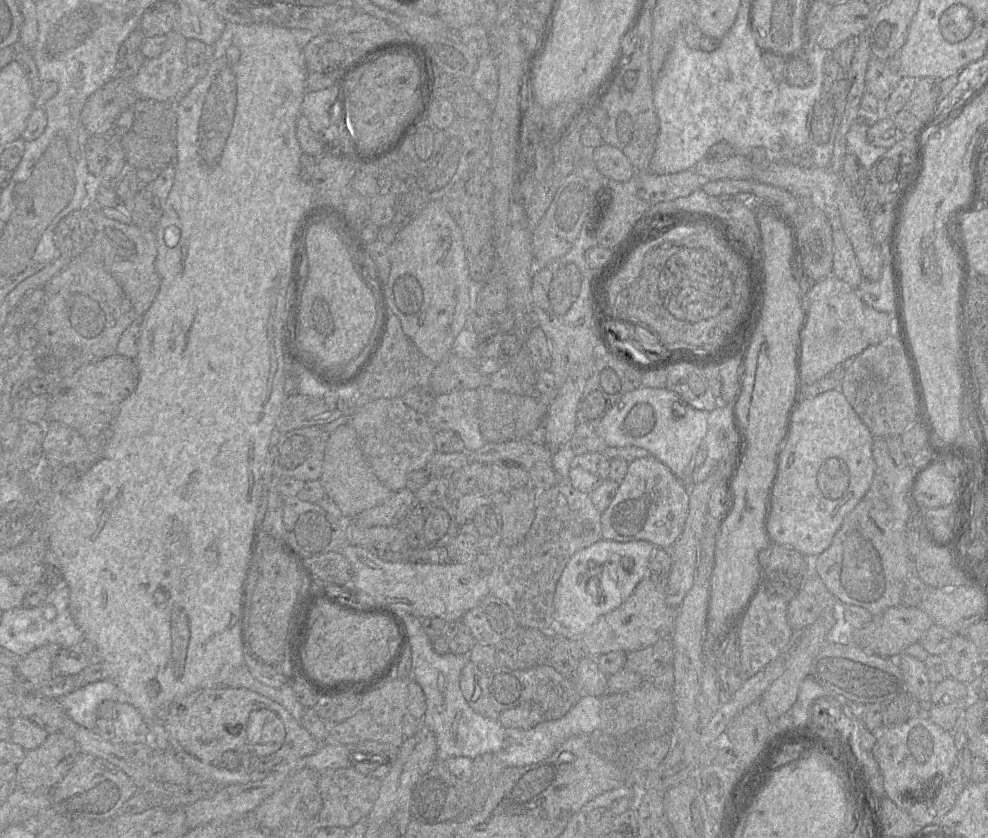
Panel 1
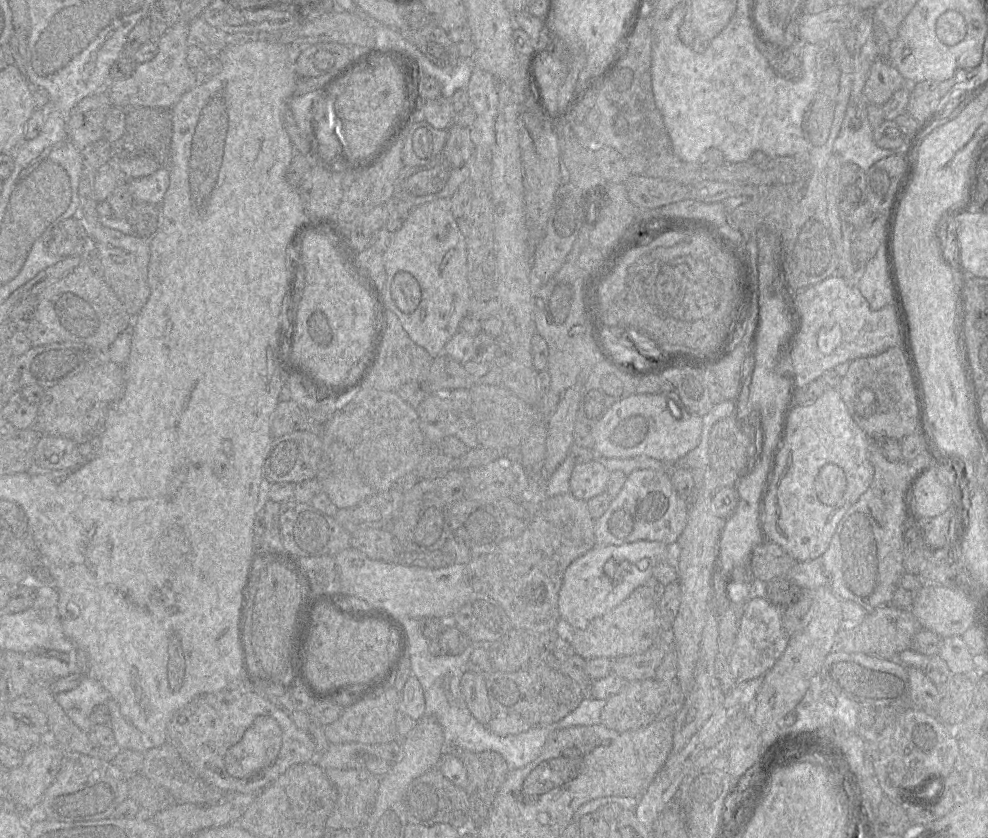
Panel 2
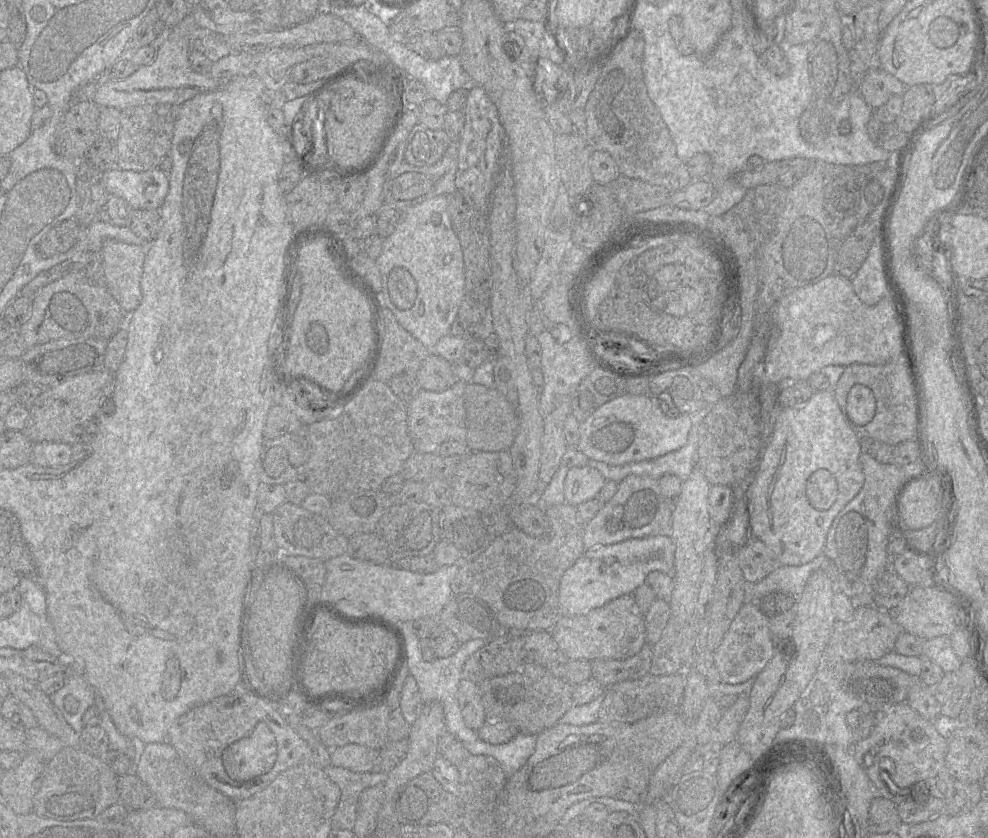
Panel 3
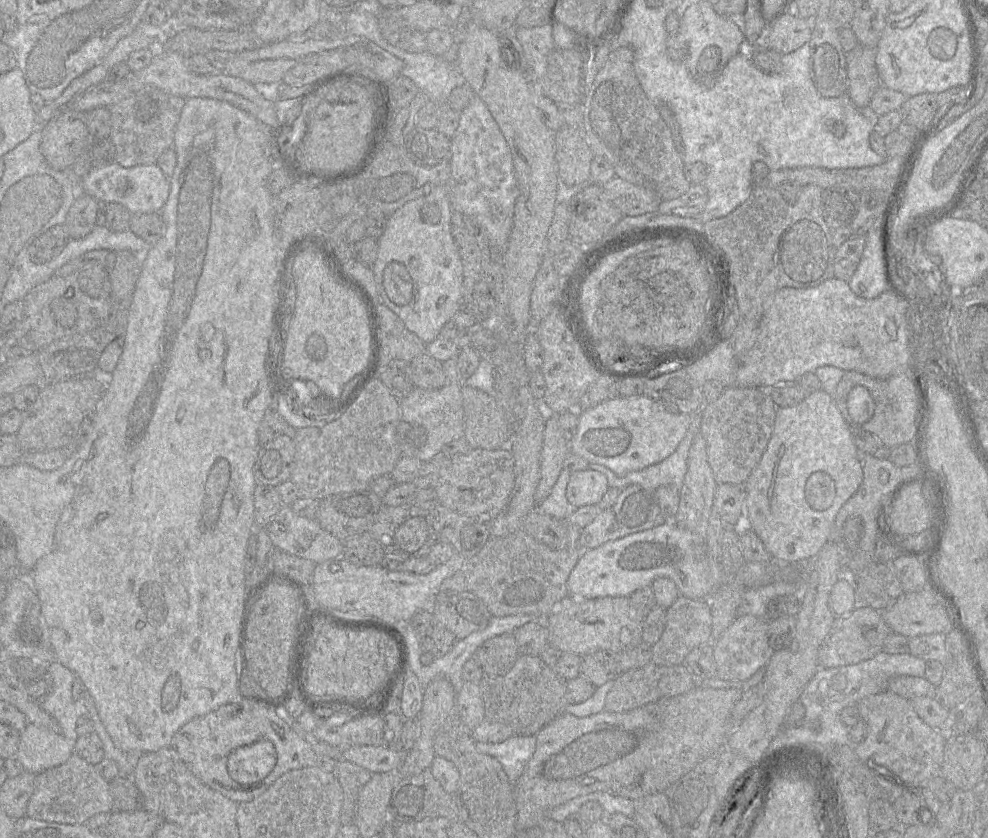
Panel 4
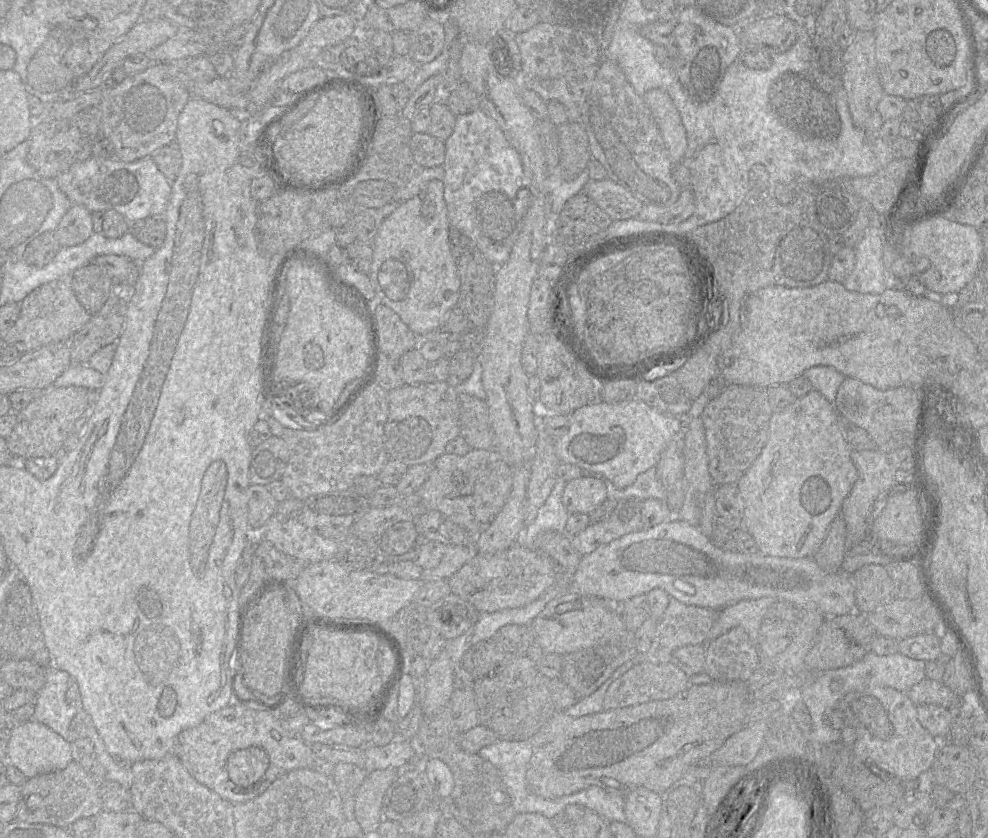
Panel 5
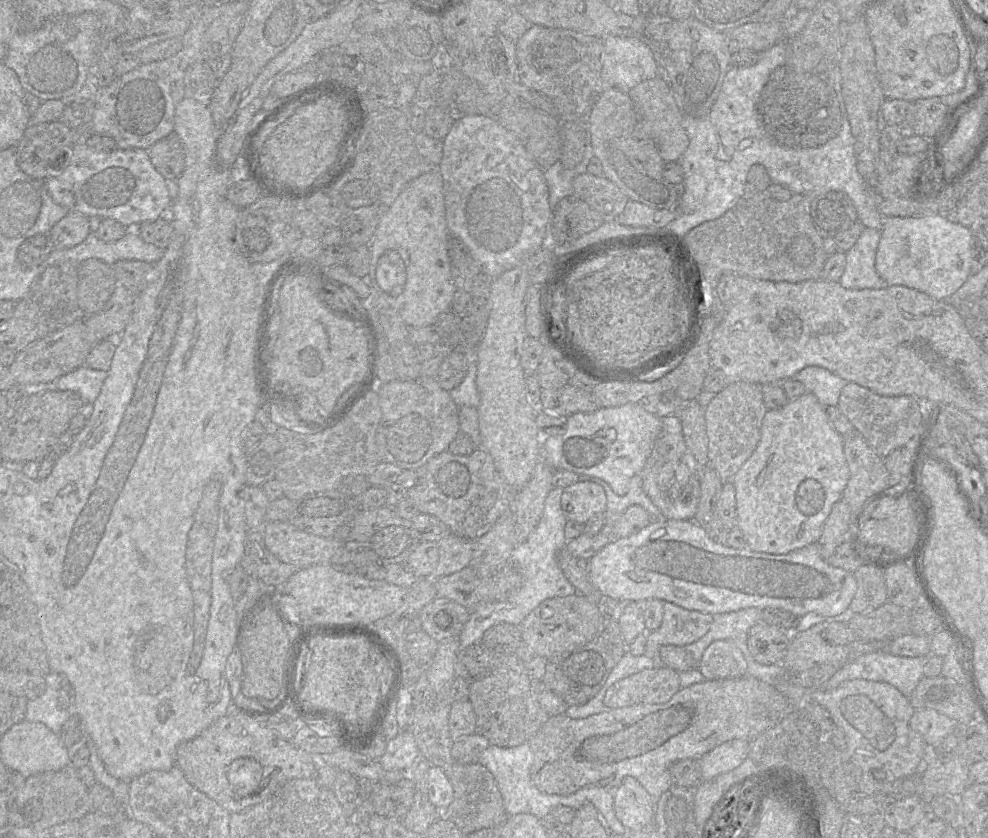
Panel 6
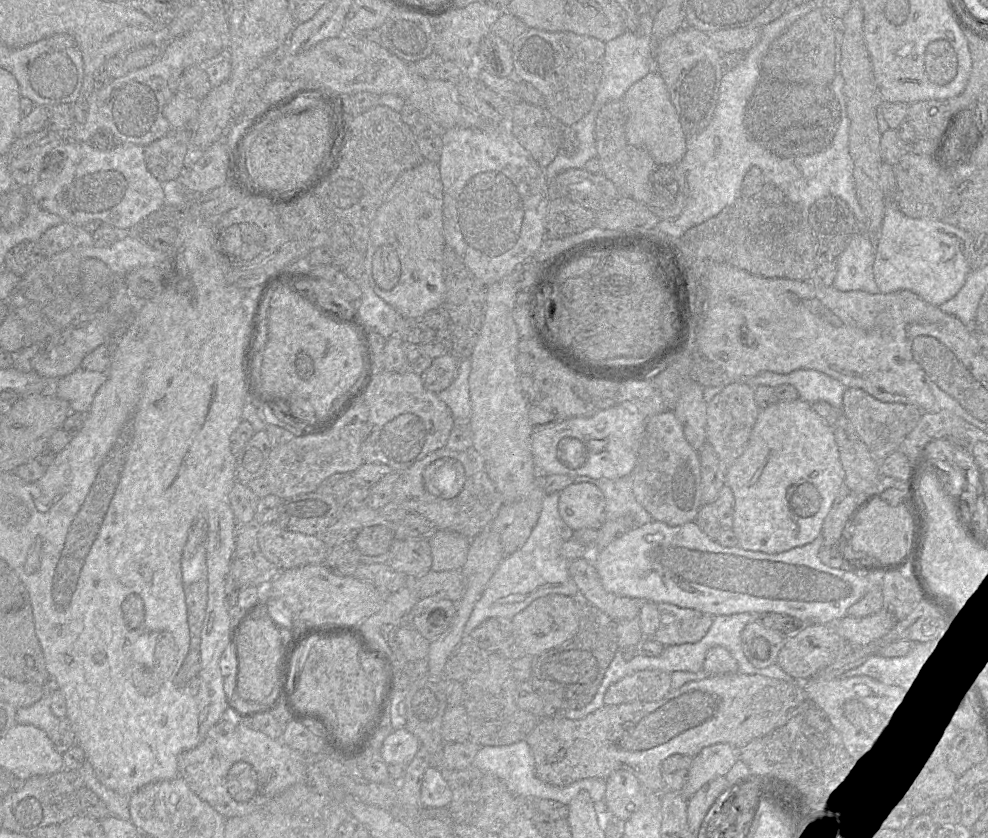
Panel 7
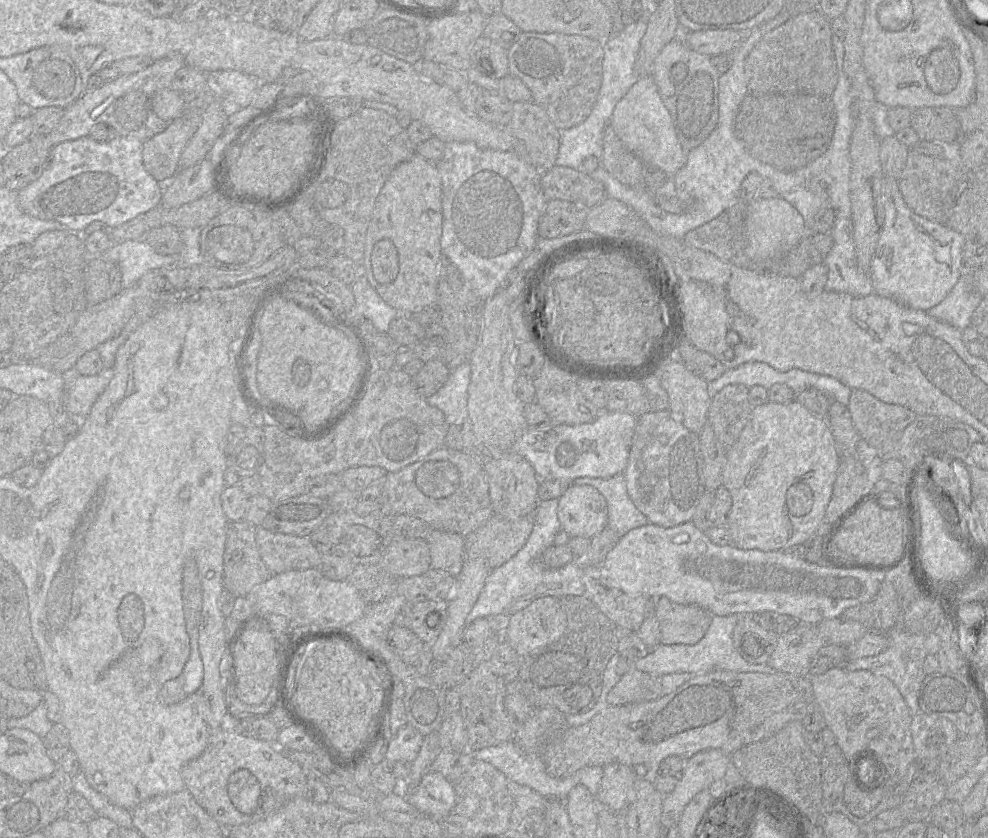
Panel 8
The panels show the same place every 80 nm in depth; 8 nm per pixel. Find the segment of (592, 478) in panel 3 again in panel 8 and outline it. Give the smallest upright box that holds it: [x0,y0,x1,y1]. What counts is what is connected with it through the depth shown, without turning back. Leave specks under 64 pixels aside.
[557,485,608,539]

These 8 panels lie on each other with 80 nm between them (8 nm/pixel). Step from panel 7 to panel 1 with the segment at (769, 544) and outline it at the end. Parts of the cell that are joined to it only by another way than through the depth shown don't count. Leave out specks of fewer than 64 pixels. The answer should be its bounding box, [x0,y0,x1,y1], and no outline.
[766,389,876,559]

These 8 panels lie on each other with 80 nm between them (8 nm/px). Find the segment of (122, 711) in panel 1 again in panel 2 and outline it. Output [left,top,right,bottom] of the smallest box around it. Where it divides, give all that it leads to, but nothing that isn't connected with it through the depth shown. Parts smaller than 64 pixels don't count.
[105,699,154,753]

